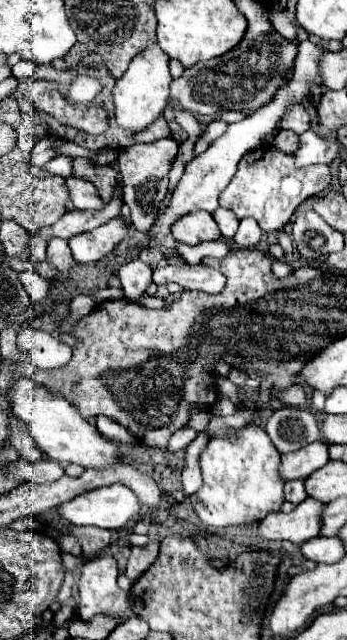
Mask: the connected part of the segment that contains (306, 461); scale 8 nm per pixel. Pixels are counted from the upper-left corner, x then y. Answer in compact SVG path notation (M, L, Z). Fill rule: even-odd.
M312 442L296 452L282 454L278 474L282 482L288 480L306 480L314 470L322 468L328 462L328 444Z

